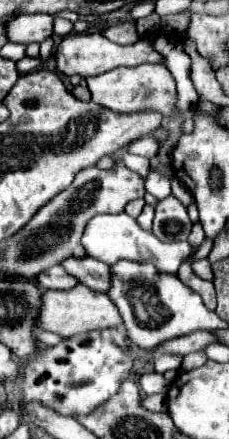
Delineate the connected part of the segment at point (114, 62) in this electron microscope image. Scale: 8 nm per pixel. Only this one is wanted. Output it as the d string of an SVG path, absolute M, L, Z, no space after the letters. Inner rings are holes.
M69 33L63 37L63 41L55 49L57 71L67 77L79 75L85 79L111 71L115 67L135 67L139 63L163 63L163 61L165 61L163 55L159 55L155 51L149 37L141 37L137 43L121 47L121 45L115 45L109 39L105 39L101 33Z

